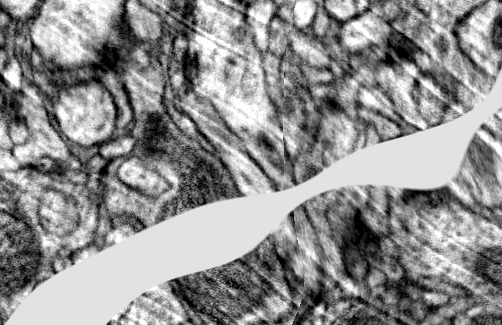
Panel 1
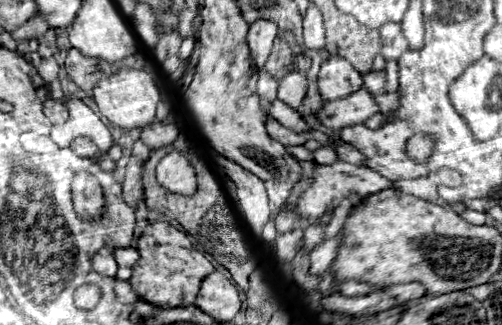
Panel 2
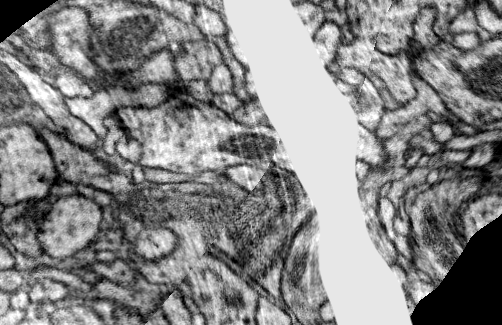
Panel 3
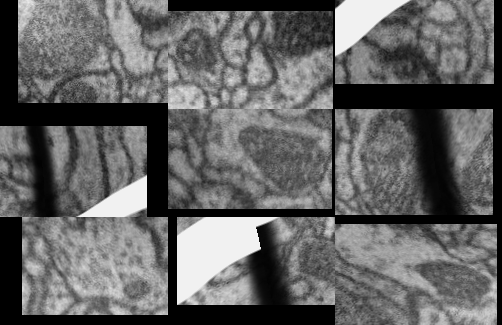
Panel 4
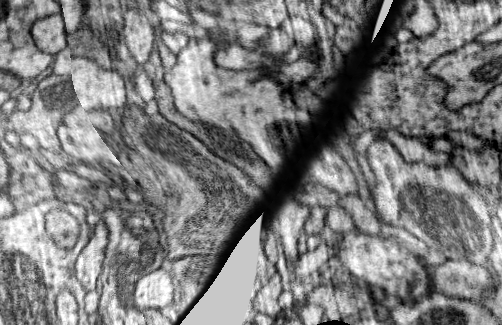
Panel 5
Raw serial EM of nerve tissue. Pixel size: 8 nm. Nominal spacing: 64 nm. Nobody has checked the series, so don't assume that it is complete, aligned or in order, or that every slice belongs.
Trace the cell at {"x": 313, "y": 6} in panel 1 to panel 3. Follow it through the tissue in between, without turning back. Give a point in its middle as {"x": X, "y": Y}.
{"x": 222, "y": 80}

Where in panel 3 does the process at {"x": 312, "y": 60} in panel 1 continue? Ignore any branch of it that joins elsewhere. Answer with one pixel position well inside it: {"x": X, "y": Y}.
{"x": 229, "y": 103}

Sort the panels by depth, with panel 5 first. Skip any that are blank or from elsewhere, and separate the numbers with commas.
5, 4, 3, 2, 1

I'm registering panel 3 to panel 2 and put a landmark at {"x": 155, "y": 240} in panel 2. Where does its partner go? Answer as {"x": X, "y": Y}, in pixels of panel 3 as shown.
{"x": 208, "y": 287}

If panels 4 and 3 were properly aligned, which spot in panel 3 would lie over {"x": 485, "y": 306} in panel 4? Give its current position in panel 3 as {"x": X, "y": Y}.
{"x": 383, "y": 105}

